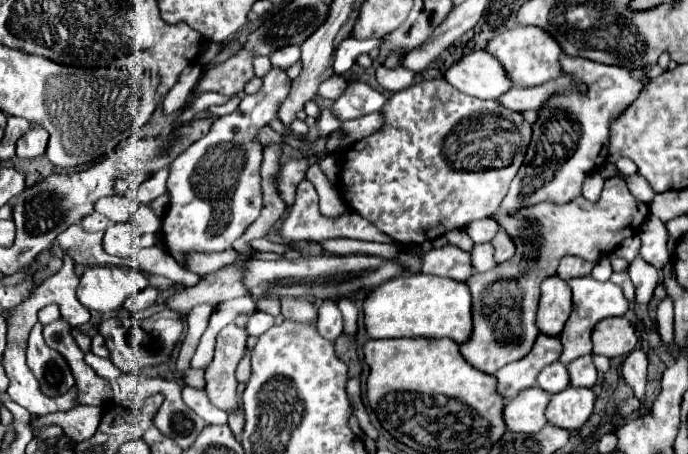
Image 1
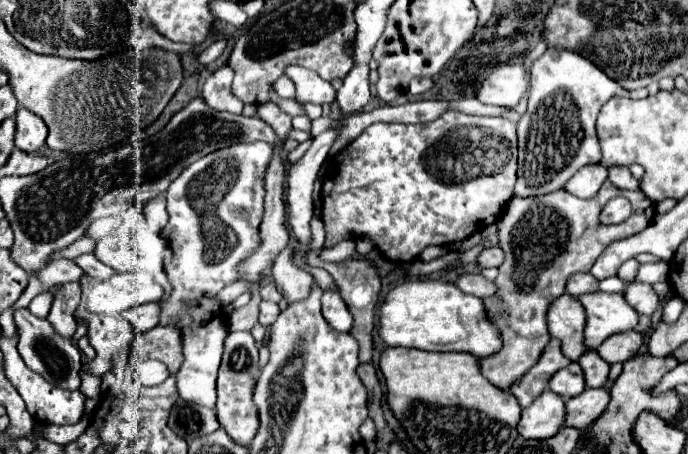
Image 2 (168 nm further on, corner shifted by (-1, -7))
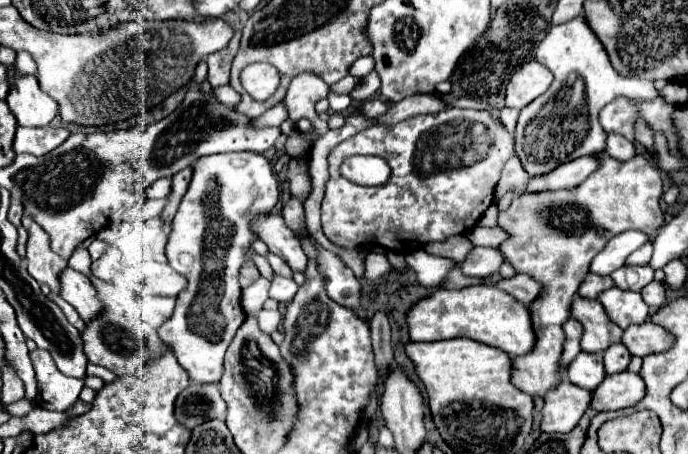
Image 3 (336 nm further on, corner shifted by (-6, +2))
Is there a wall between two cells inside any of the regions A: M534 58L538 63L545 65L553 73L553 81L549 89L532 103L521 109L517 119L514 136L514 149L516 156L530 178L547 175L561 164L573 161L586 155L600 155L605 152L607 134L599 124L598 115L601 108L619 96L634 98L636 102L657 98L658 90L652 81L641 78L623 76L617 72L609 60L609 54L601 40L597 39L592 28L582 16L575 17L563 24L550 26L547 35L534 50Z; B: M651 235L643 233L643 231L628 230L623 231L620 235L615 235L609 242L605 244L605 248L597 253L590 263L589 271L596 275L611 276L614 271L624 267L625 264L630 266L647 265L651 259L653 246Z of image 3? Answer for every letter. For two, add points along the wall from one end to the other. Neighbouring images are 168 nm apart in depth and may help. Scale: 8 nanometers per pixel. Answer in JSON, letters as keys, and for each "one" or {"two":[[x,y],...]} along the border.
{"A":"one","B":{"two":[[650,241],[639,246],[625,260],[626,263]]}}

